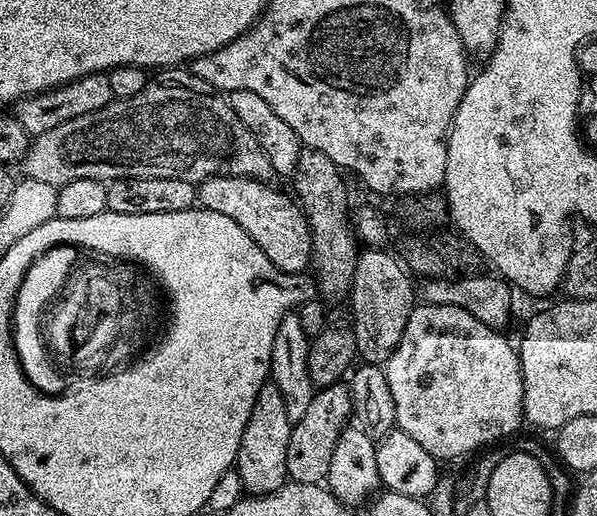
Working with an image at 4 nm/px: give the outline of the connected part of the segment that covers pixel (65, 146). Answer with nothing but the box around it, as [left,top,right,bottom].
[21,68,272,185]

